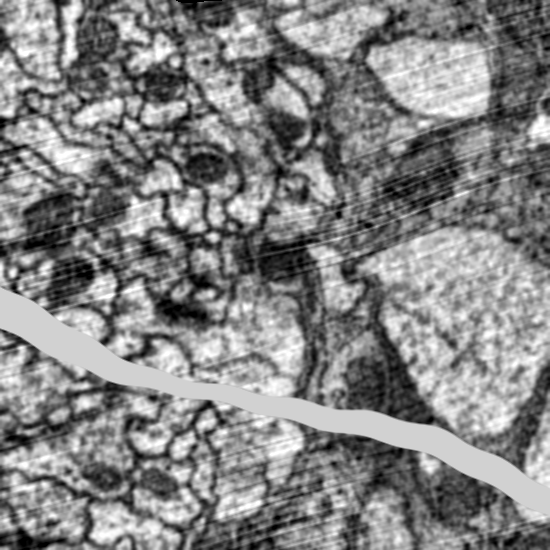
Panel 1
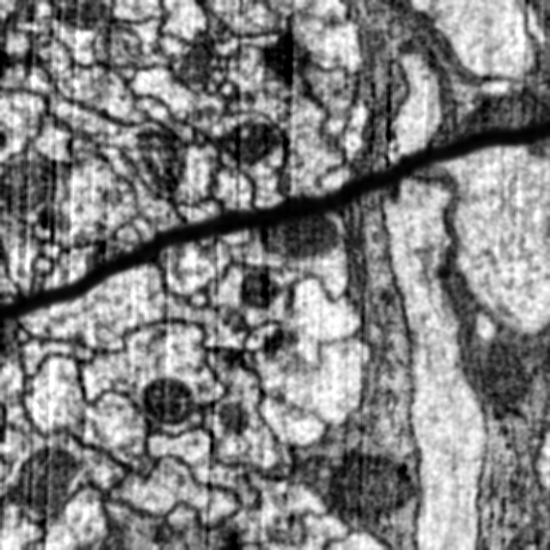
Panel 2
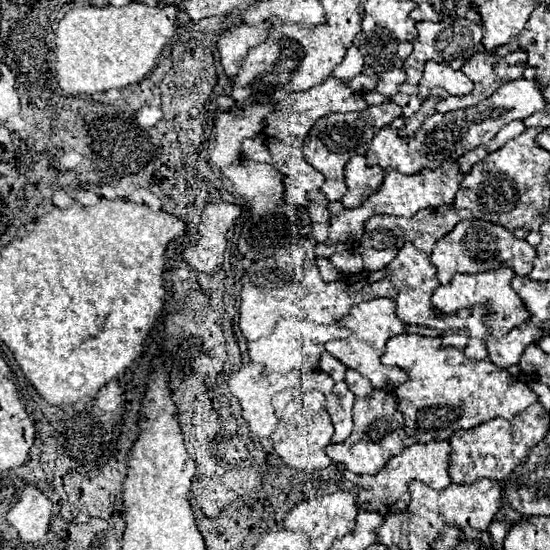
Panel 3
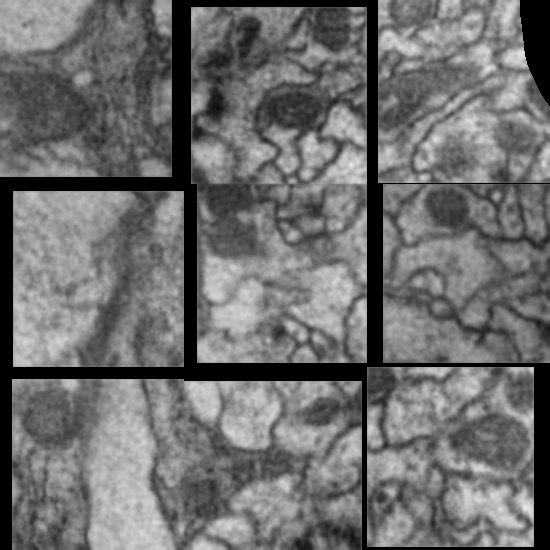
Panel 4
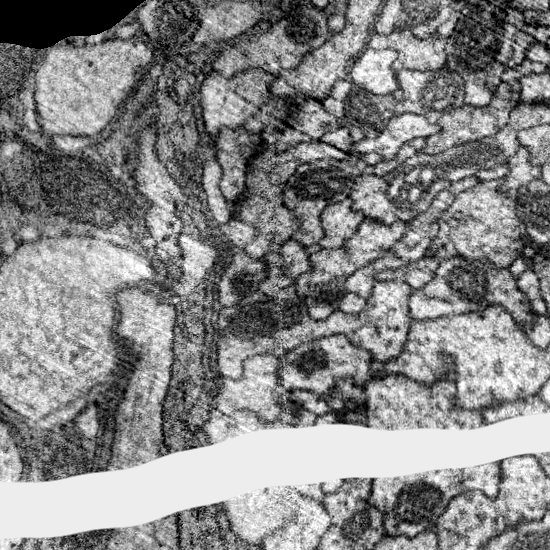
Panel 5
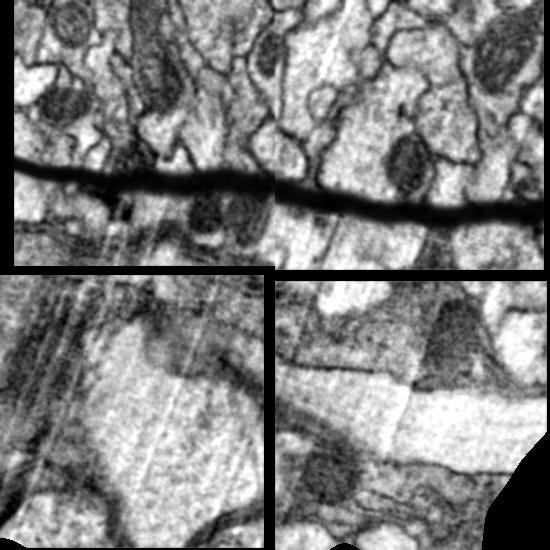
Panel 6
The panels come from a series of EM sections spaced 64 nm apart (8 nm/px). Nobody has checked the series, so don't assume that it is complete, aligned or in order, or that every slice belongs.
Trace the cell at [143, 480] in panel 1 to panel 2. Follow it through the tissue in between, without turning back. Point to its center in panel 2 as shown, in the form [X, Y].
[240, 438]

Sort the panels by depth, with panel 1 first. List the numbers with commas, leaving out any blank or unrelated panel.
1, 3, 4, 6, 5, 2

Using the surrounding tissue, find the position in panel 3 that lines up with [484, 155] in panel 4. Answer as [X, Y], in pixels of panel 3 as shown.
[526, 193]

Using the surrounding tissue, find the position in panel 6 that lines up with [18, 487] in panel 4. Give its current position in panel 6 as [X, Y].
[391, 527]

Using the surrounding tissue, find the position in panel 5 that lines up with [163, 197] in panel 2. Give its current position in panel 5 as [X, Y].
[407, 219]

